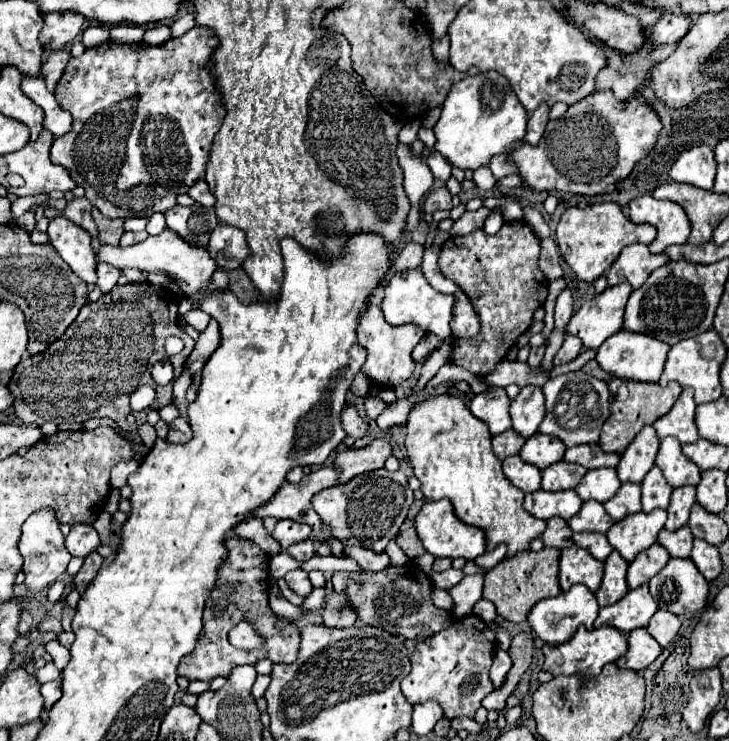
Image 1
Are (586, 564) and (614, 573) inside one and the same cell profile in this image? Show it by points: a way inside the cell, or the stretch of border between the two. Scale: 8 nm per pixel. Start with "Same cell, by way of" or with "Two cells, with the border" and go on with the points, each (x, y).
Two cells, with the border (595, 593), (601, 587), (604, 578), (604, 561)

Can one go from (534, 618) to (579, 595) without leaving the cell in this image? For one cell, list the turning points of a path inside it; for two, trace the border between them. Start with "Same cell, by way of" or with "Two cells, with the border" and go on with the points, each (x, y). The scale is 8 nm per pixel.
Same cell, by way of (552, 607), (572, 601)

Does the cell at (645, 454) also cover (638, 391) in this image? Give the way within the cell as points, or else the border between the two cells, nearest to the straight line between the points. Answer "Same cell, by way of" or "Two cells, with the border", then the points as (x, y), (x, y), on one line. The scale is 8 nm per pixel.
Two cells, with the border (621, 454), (646, 425), (653, 425)

